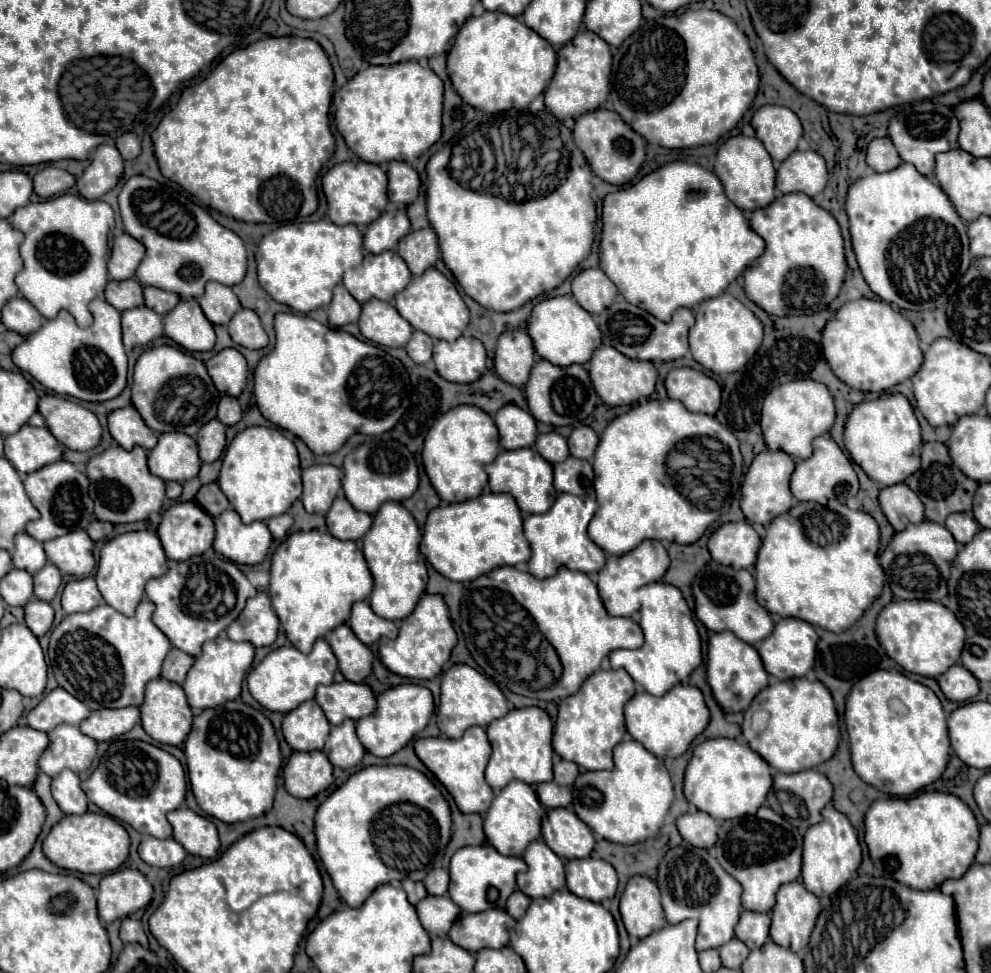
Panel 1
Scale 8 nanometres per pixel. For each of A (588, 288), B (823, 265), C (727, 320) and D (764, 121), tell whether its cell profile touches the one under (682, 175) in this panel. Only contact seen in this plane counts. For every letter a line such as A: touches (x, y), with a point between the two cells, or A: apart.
A: touches (609, 278)
B: touches (760, 238)
C: touches (709, 298)
D: apart

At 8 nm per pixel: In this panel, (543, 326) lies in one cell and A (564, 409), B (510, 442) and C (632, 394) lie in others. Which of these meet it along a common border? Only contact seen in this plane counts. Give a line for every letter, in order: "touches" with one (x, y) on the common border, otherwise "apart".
A: touches (555, 363)
B: apart
C: touches (593, 352)

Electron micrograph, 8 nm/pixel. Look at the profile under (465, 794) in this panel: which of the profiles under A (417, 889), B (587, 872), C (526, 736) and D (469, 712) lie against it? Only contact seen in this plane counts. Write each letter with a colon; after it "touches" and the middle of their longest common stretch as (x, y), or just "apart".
A: apart
B: apart
C: touches (488, 761)
D: touches (463, 732)

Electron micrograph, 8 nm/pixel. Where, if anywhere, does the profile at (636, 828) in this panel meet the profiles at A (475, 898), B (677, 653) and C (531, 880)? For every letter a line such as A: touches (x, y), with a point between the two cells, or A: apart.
A: apart
B: apart
C: apart

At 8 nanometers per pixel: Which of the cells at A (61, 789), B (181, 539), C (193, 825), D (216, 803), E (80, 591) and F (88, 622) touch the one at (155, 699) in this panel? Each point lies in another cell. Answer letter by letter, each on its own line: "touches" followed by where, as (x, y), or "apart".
A: apart
B: apart
C: apart
D: touches (189, 730)
E: apart
F: touches (144, 689)

